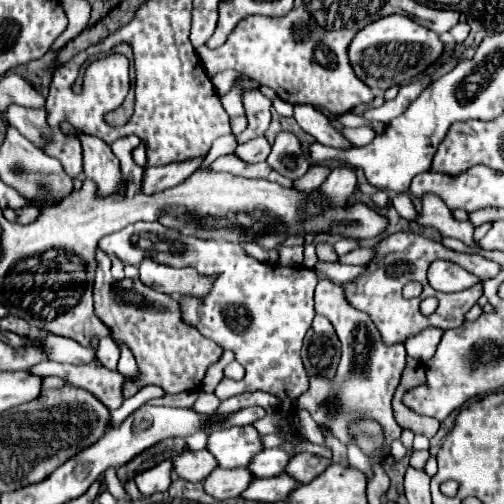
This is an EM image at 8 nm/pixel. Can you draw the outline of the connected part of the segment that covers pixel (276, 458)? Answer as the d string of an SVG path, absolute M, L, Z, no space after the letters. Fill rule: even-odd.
M273 448L273 450L259 452L259 456L255 456L255 460L251 460L247 468L253 472L253 476L269 478L269 476L281 474L283 468L287 466L287 460L289 460L289 454L285 454L279 448Z

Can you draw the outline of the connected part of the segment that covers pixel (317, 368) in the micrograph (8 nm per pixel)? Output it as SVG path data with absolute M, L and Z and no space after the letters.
M315 316L311 328L305 334L303 350L301 350L305 370L333 376L339 364L337 352L341 352L341 344L331 322L325 316Z

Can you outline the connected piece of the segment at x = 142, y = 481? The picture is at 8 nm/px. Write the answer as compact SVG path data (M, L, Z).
M169 460L135 476L135 484L143 496L149 496L155 492L165 492L169 488L171 480L173 480L173 476L171 476L171 462Z

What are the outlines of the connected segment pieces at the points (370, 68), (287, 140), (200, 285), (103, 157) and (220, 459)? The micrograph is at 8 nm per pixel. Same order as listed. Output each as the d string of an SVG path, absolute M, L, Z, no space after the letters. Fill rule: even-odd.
M391 14L379 18L377 22L371 22L363 30L359 30L349 44L349 60L353 72L373 92L383 92L397 84L401 86L409 84L415 76L423 74L429 66L433 66L441 56L441 52L443 52L443 42L435 32L399 14Z
M277 132L273 150L267 158L269 166L287 178L301 178L309 170L309 156L293 132Z
M145 258L141 262L139 278L149 288L163 292L167 296L173 296L177 300L187 298L187 296L203 298L205 294L211 292L213 282L215 282L215 276L199 274L191 266L173 268L173 266L167 266L167 264L159 264L151 258Z
M81 136L85 176L97 184L97 196L111 196L123 192L123 176L119 176L119 160L111 148L93 136Z
M231 426L215 430L207 438L207 452L215 456L219 468L247 466L259 450L259 432L253 426Z

